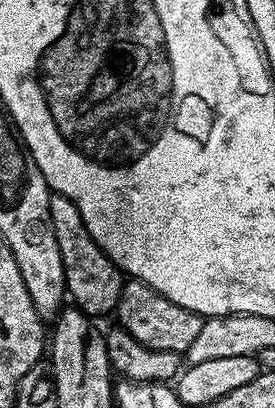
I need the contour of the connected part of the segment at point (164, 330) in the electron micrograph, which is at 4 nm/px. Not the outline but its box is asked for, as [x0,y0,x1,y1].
[114,278,205,353]

